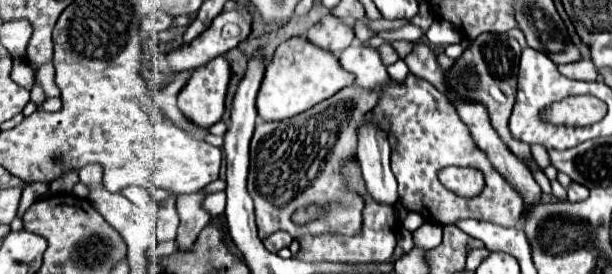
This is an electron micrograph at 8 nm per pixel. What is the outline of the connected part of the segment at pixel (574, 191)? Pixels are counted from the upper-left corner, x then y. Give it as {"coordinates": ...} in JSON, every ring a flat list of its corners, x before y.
{"coordinates":[[571,184,569,186,569,202,579,202,579,200,585,200,587,196,589,196,589,188,585,188,585,186,579,186,579,184]]}

